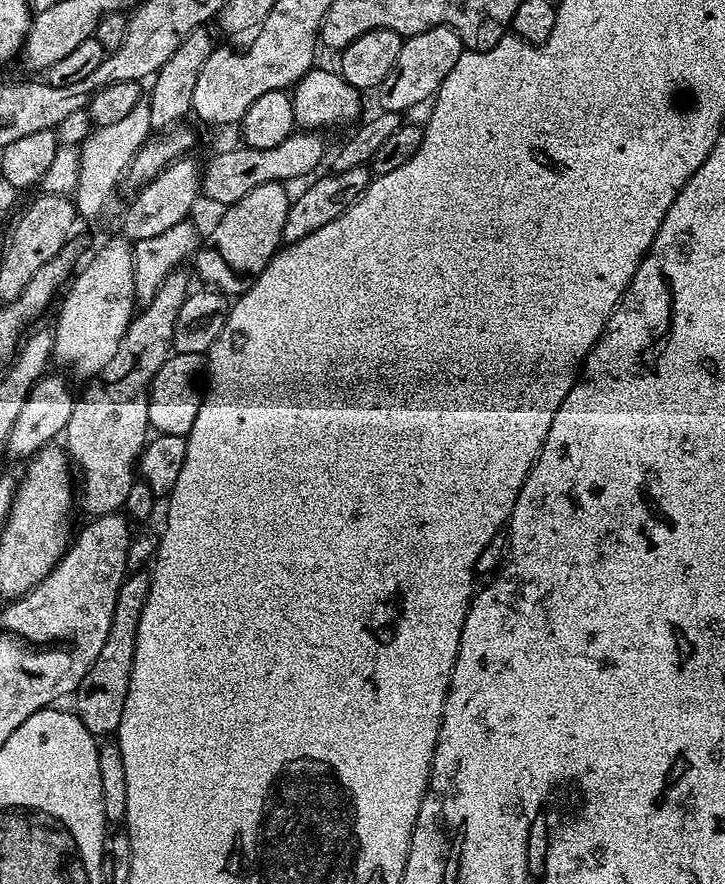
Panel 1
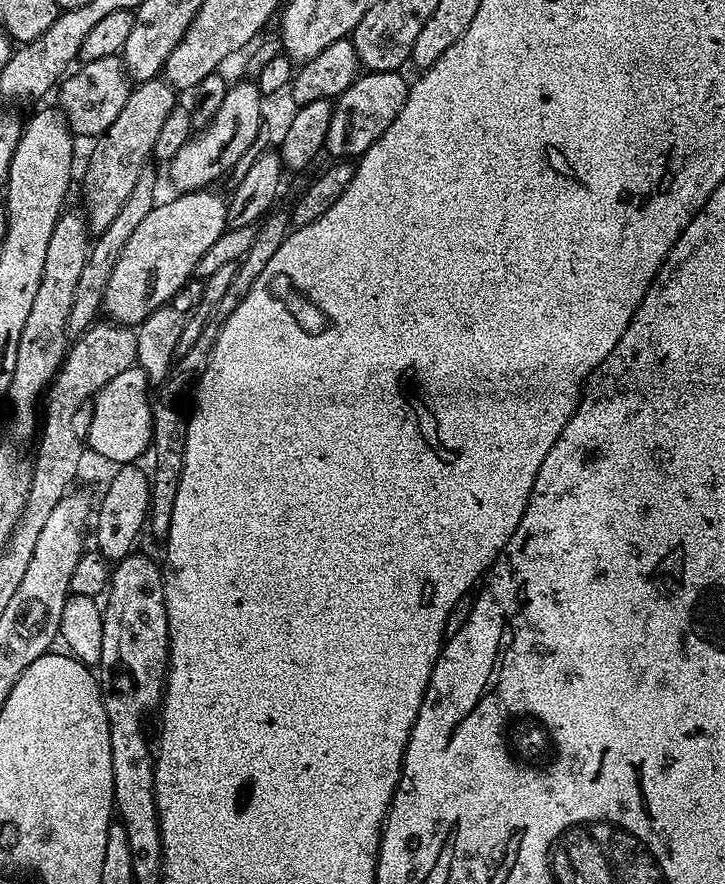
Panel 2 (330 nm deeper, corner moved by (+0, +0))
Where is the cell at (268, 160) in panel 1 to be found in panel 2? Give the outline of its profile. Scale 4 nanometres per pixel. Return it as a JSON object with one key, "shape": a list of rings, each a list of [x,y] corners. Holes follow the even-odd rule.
{"shape":[[[365,71],[341,96],[336,97],[332,105],[327,155],[332,155],[332,158],[359,158],[376,147],[382,134],[386,134],[390,122],[398,118],[398,110],[402,110],[408,97],[410,84],[402,77],[400,72]]]}

